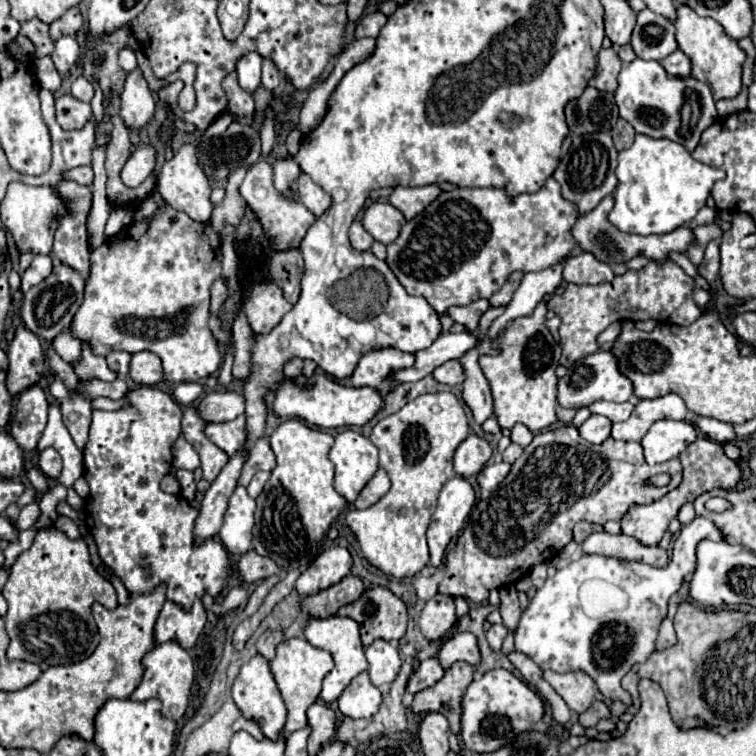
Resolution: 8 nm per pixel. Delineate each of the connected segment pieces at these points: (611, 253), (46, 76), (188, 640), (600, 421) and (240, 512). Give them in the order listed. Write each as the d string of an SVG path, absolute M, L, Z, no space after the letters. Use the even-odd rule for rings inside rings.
M605 196L591 212L581 214L577 218L577 224L573 228L573 236L579 242L579 246L585 252L591 252L597 260L603 260L605 264L613 264L613 262L629 262L631 258L643 254L655 262L665 262L669 252L687 252L687 244L693 242L693 232L685 226L677 228L675 232L667 234L667 236L637 236L637 234L625 234L619 232L609 220L607 214L613 208L613 196Z
M45 56L43 60L39 60L39 58L35 60L35 74L37 74L41 88L47 88L53 94L61 88L61 76L59 76L59 72L55 72L55 66L51 64L49 56Z
M167 600L155 626L155 640L157 644L177 640L185 650L189 650L195 646L199 634L203 632L205 622L207 614L201 600L195 600L189 610Z
M593 414L581 428L581 436L591 442L591 444L603 444L609 436L611 436L611 426L613 422L605 416L599 416L599 414Z
M237 486L229 498L229 508L225 512L225 522L221 526L219 538L229 554L241 556L251 550L251 530L253 530L255 500L247 494L243 486Z

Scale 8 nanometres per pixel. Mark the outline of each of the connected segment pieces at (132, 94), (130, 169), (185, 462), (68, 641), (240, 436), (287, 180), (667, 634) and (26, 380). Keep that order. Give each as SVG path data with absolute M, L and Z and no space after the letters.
M135 68L127 74L121 92L121 116L129 128L143 128L155 112L155 100L143 78L141 70Z
M151 144L135 150L135 154L129 156L129 160L121 170L123 184L129 188L137 188L155 170L155 158L157 158L157 152Z
M179 436L173 442L171 452L173 452L173 466L175 468L185 468L185 470L193 472L193 470L197 470L201 466L197 452L191 448L191 444L183 436Z
M41 530L35 534L33 546L25 550L9 572L9 580L3 588L3 596L9 604L5 616L9 648L7 660L23 660L33 664L73 664L93 654L99 644L99 632L91 616L91 604L99 602L105 608L117 608L117 592L109 580L105 580L89 560L89 548L83 540L69 540L61 530Z
M239 414L231 422L223 424L207 424L205 436L221 448L229 458L243 452L247 448L247 428L245 428L245 414Z
M283 158L273 162L273 172L275 172L275 188L279 192L287 192L289 184L297 180L297 176L301 174L301 168L293 158Z
M669 618L663 620L661 624L661 630L659 630L659 638L657 638L657 650L665 650L669 646L673 646L677 642L675 638L675 630L673 630L673 624Z
M23 324L15 328L15 338L9 346L9 372L7 388L15 396L33 386L45 372L45 354L39 338Z

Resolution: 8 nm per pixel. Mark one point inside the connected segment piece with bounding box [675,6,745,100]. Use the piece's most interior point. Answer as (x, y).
(717, 60)

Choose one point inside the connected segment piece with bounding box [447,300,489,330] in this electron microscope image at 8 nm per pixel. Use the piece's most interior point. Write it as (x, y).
(469, 315)

